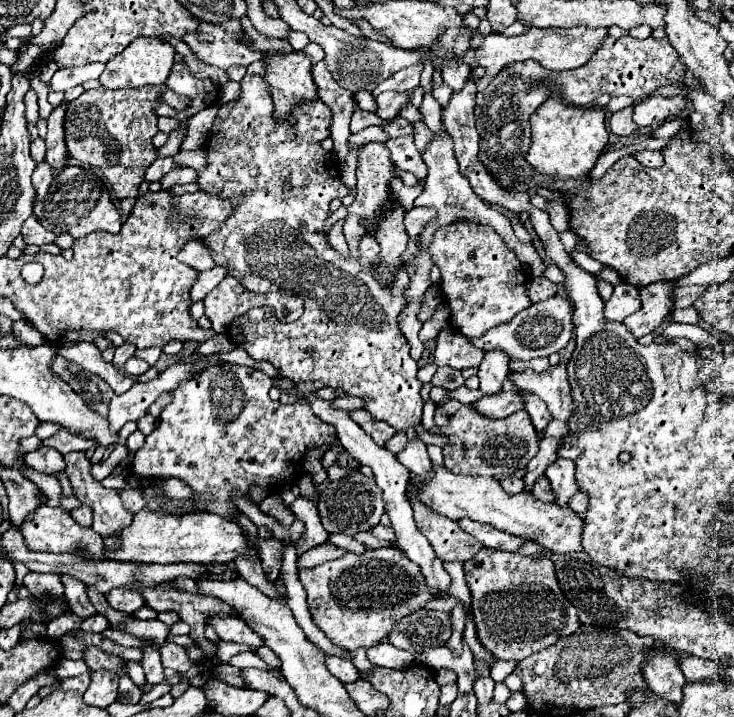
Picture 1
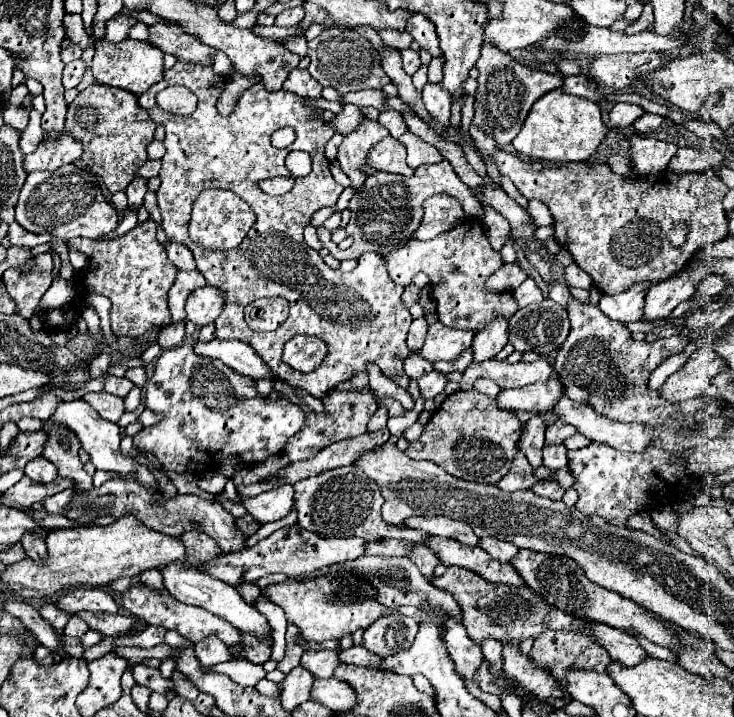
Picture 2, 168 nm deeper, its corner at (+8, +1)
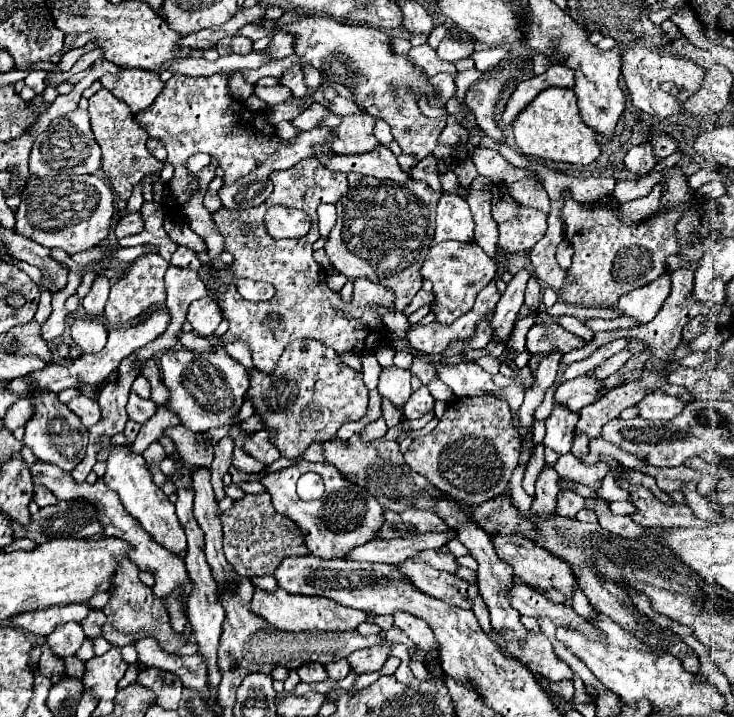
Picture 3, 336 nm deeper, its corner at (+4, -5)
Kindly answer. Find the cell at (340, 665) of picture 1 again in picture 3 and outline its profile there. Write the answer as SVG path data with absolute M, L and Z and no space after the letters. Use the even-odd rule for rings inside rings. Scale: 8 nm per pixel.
M319 662L303 664L301 668L297 668L297 674L299 674L299 678L301 678L303 682L309 682L309 684L311 684L311 682L323 682L323 680L329 678L325 666L319 664Z

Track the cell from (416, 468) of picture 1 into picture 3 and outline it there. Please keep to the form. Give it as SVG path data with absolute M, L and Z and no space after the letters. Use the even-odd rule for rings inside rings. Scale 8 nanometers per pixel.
M397 366L391 368L383 368L381 378L379 378L379 394L383 398L389 398L391 402L395 402L397 410L401 412L401 422L407 422L405 414L403 414L403 404L407 402L407 398L411 396L411 372L409 370L401 370Z

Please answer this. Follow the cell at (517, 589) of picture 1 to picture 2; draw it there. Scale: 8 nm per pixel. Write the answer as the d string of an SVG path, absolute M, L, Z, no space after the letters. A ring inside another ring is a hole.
M449 566L443 576L431 576L431 584L455 596L463 610L463 626L475 644L481 644L481 640L489 636L497 638L499 642L507 642L511 638L521 642L525 638L537 638L547 630L543 620L549 606L527 586L511 588L501 584L489 584L475 572L459 566Z

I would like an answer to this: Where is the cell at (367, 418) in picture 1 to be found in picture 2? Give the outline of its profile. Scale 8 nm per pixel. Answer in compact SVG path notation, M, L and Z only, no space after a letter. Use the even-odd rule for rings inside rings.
M379 406L377 412L371 416L367 430L369 430L369 432L377 432L377 430L385 428L385 426L387 426L387 418L389 418L389 416L387 416L387 408L385 408L385 406Z

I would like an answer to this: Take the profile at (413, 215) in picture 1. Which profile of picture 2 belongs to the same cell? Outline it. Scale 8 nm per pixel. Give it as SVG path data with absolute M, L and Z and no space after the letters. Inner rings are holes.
M445 192L431 196L423 204L423 208L425 216L419 230L415 232L417 240L431 240L437 234L447 232L465 220L465 212L459 200L453 200L453 196L447 196Z

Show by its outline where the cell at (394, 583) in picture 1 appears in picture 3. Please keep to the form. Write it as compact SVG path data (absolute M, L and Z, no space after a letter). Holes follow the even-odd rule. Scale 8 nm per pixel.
M255 590L255 598L251 602L251 610L255 614L261 614L267 622L273 626L287 630L287 632L307 632L307 630L319 630L319 632L337 632L337 630L355 630L361 622L367 622L367 612L355 610L349 606L343 606L331 598L311 598L311 596L295 596L287 594L285 590L275 592L263 592Z

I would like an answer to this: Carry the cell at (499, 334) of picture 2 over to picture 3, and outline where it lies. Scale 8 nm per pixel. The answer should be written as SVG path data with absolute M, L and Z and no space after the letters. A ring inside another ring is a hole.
M521 270L513 276L513 280L507 284L499 304L495 306L493 318L491 318L491 328L493 328L493 340L495 342L505 342L515 326L515 318L519 314L519 308L523 306L523 294L525 294L525 284L529 280L529 272Z

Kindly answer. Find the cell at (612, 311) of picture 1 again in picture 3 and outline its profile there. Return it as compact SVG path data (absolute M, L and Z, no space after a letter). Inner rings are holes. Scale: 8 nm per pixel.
M663 274L663 278L657 278L655 282L643 288L623 294L615 308L621 312L621 316L633 318L639 326L643 326L657 316L669 292L671 292L671 280L669 274Z

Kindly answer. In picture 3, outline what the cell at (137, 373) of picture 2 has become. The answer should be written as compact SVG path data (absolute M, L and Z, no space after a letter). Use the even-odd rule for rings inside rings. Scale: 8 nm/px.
M137 376L135 382L133 382L133 386L131 386L131 390L133 390L137 396L141 396L141 398L149 398L149 394L151 394L151 384L149 384L147 378Z

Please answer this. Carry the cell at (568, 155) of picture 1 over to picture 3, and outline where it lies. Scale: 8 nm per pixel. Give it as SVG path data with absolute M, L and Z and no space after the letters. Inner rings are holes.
M549 88L539 94L535 104L519 118L513 122L513 132L515 132L515 142L521 154L533 156L533 158L543 158L543 160L553 160L553 162L567 162L567 164L591 164L597 160L601 154L601 144L597 142L597 132L589 128L577 106L577 98L571 88Z

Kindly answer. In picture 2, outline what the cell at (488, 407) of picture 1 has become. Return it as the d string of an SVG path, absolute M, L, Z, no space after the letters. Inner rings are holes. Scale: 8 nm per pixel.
M555 372L545 382L535 382L517 390L501 390L497 404L503 410L529 410L529 412L547 412L563 398L563 384Z

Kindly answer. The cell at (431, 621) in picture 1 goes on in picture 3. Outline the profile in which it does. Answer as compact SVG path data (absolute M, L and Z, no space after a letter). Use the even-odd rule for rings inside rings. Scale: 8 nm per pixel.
M383 640L383 644L379 644L379 646L371 646L371 648L363 648L363 650L353 652L347 660L351 662L351 668L357 674L375 672L375 670L381 670L381 666L387 662L391 650L393 650L393 646L389 646L387 640Z

